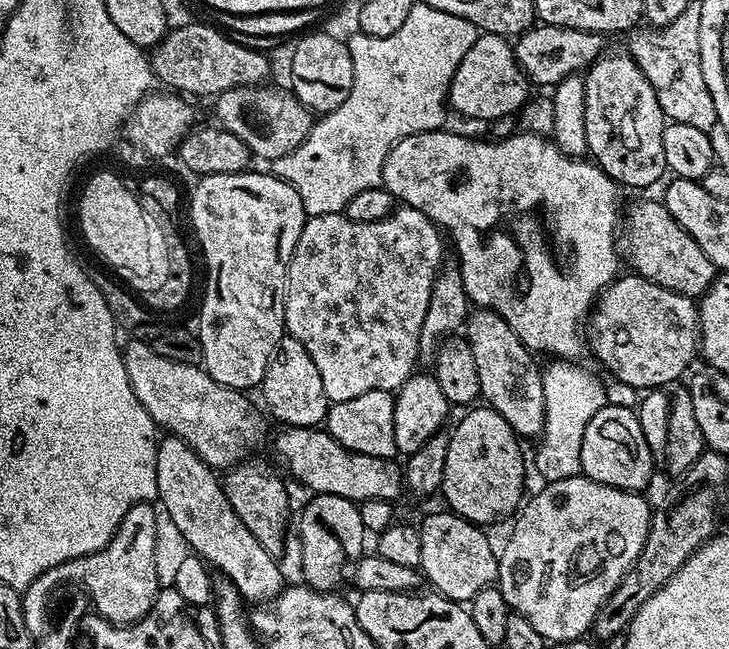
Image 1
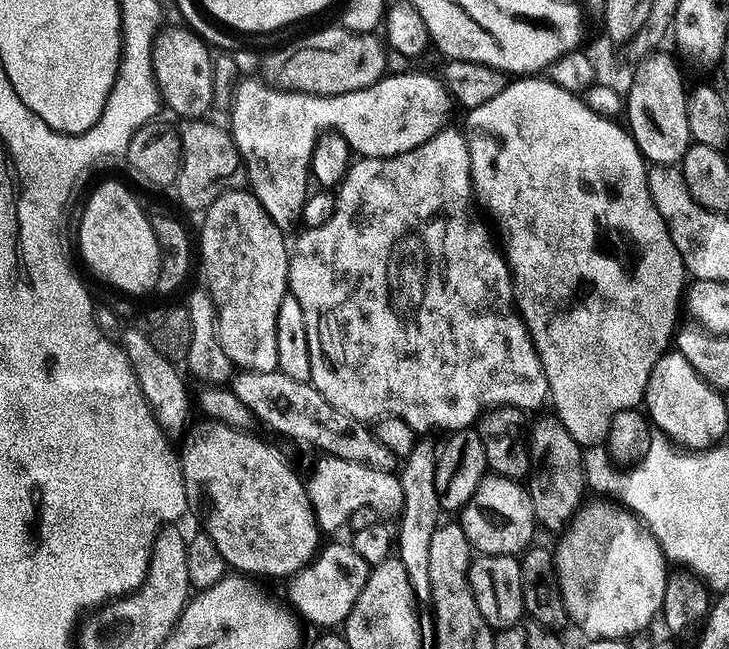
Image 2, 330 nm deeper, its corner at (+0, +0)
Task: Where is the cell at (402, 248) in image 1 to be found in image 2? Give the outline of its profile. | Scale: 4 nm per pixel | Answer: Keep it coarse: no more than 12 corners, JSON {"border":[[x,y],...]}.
{"border":[[459,127],[288,258],[310,383],[470,428],[546,374]]}

